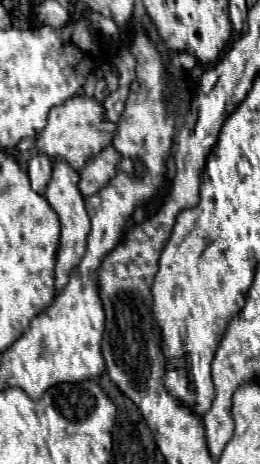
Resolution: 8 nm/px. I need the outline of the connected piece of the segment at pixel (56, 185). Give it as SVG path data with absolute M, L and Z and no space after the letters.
M55 160L53 164L53 176L51 182L47 184L45 190L45 200L49 202L49 206L57 212L59 222L61 222L61 238L59 238L59 248L57 248L57 264L55 264L55 294L61 292L61 288L69 282L69 272L71 268L75 268L87 248L87 236L89 236L89 216L83 204L83 196L79 194L77 188L77 172L71 170L63 160Z

